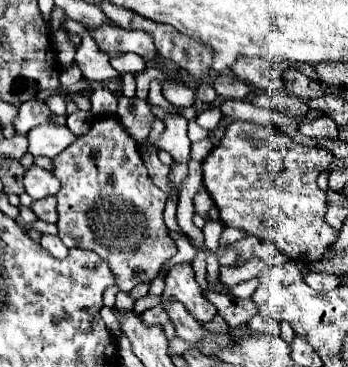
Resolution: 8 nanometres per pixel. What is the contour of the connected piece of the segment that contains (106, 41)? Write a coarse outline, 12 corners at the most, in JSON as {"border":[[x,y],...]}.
{"border":[[103,24],[89,30],[107,54],[135,52],[143,58],[157,54],[145,32]]}

